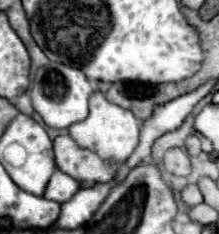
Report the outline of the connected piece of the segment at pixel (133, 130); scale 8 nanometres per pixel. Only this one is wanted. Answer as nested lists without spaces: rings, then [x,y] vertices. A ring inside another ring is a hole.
[[[94,92],[90,96],[90,114],[86,120],[76,122],[68,128],[70,136],[78,142],[78,146],[82,148],[90,148],[94,152],[98,152],[102,158],[110,158],[114,162],[124,162],[134,148],[138,146],[138,136],[140,136],[140,122],[134,118],[134,114],[122,106],[116,106],[112,102],[106,100],[106,96],[102,92]]]

